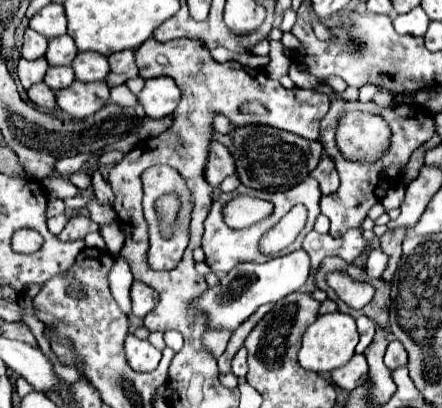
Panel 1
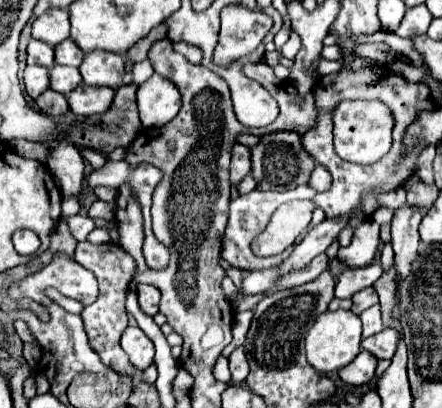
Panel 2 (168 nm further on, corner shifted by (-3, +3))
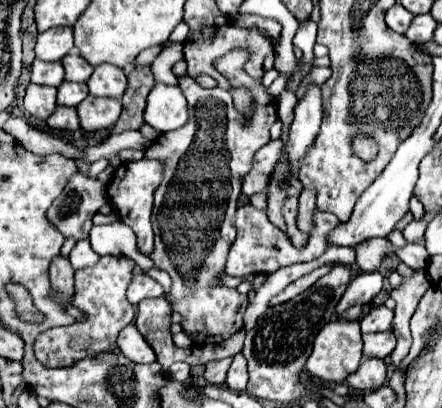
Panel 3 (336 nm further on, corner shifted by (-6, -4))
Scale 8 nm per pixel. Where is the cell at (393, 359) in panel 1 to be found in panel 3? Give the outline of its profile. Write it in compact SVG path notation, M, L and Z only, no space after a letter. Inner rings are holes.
M391 332L363 334L363 354L369 358L385 358L395 348L395 336Z

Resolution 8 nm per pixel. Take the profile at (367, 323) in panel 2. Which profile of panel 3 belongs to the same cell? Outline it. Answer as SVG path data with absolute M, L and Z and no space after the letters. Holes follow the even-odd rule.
M373 306L359 320L363 334L367 334L367 332L385 332L385 330L391 328L391 322L393 322L393 310L389 310L387 306Z

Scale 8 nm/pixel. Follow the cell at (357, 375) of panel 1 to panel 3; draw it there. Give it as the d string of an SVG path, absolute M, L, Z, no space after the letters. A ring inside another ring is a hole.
M363 358L359 370L347 376L347 384L359 392L377 390L385 384L385 380L387 380L387 366L381 358Z

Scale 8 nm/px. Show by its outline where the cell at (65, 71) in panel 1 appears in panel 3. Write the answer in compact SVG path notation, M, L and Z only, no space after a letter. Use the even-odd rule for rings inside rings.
M63 82L63 84L59 86L57 104L59 104L59 106L71 106L71 108L75 108L75 106L79 106L79 104L85 100L87 94L89 94L87 84L71 84L71 82Z

